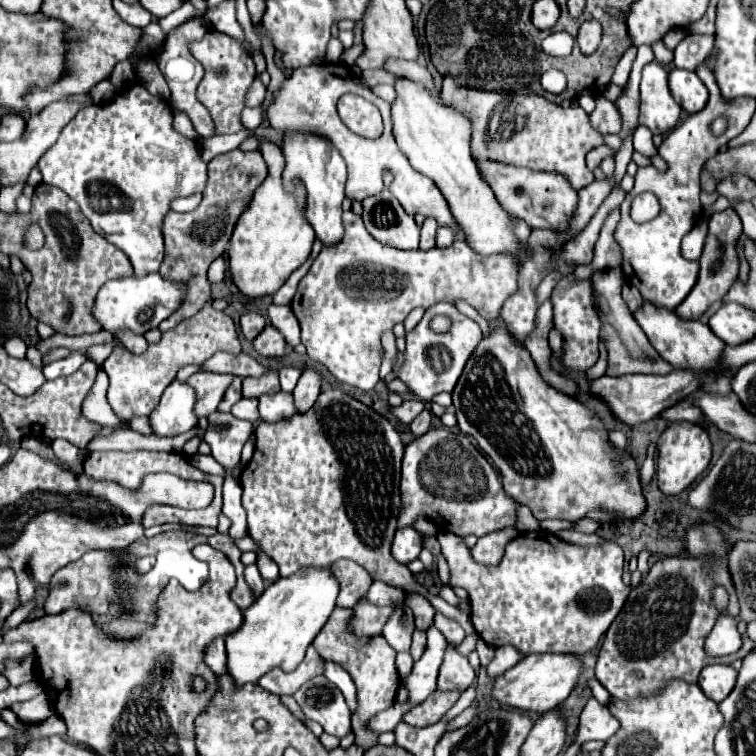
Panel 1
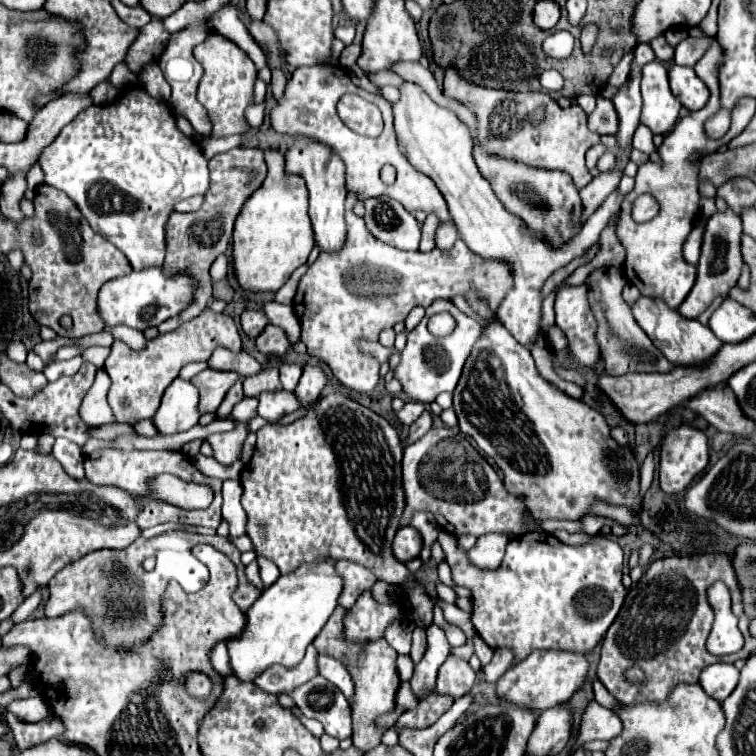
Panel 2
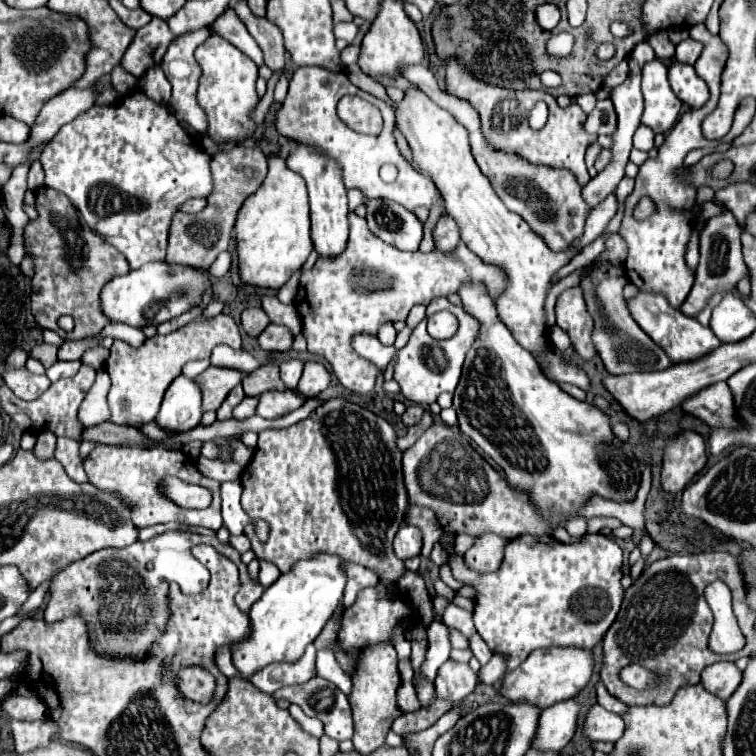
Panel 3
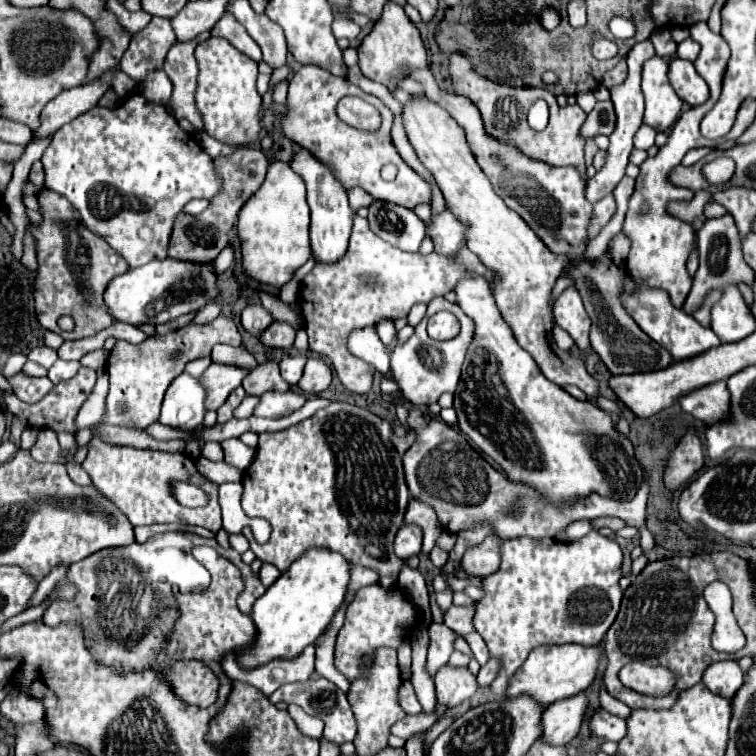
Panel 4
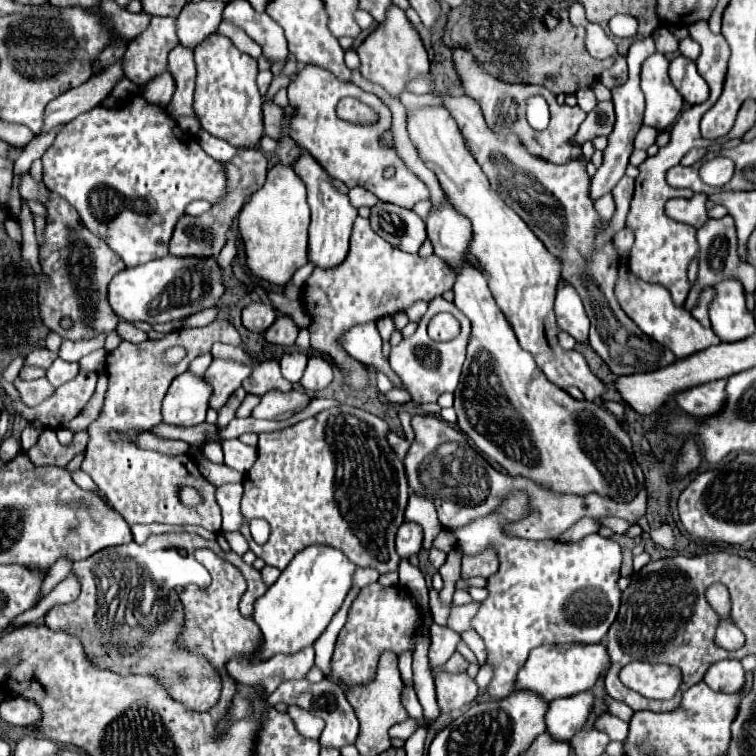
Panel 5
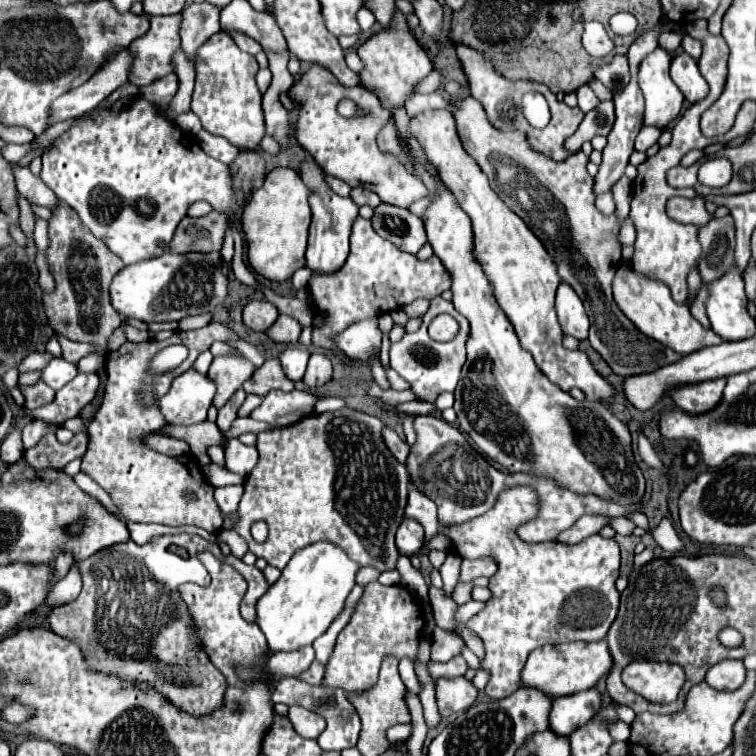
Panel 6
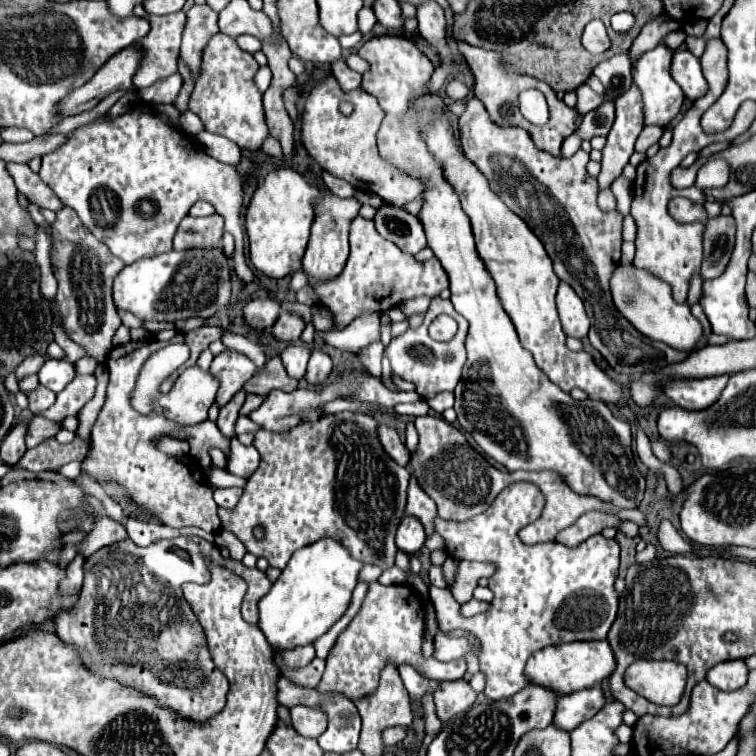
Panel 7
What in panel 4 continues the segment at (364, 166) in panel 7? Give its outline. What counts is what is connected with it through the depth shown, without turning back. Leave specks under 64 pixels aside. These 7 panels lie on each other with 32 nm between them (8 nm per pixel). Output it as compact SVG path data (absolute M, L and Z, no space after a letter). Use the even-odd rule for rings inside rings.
M302 66L288 86L288 100L286 100L288 112L282 118L282 132L294 140L298 146L310 150L320 162L330 166L332 174L342 182L346 190L360 186L368 194L372 194L376 200L392 202L404 208L414 208L420 202L430 202L430 186L426 180L422 180L414 170L408 168L408 164L398 156L392 140L390 140L390 128L392 128L392 112L372 94L362 92L352 82L338 78L330 74L328 70L320 66ZM344 96L358 96L366 102L370 102L378 112L382 114L382 124L378 130L360 130L352 128L346 122L342 122L336 116L336 104ZM386 164L394 164L398 168L398 176L392 182L382 180L380 170Z

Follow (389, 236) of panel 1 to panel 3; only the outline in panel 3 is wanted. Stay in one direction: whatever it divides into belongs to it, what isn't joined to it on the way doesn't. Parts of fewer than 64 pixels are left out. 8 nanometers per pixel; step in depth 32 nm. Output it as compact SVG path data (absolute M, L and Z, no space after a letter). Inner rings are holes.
M370 200L366 210L368 228L378 238L396 246L398 250L418 250L424 234L424 224L410 210L394 204L392 200Z

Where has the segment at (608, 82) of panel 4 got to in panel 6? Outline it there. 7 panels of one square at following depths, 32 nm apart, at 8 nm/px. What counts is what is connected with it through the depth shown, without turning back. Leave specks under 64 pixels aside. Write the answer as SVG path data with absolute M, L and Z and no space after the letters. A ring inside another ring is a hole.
M614 56L612 62L602 64L594 76L612 92L620 92L620 88L628 86L630 80L630 68L628 68L628 58L626 56Z

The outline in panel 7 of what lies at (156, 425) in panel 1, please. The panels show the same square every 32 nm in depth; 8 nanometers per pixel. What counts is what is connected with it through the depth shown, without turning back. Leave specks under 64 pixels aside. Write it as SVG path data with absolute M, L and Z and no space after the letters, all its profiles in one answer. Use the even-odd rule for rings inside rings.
M200 366L186 368L176 380L174 388L160 400L162 414L168 420L178 424L198 424L208 418L208 408L212 406L218 380L210 370L202 370Z

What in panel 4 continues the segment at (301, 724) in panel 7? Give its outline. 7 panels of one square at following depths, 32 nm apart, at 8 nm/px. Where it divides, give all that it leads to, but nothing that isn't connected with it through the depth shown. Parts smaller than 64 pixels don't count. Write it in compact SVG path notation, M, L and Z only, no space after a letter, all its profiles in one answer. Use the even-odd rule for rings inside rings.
M296 704L288 706L288 714L292 716L292 720L296 722L298 730L310 738L320 738L322 736L322 730L324 730L324 722L320 718L314 718L314 716L308 716L304 714L304 710Z

